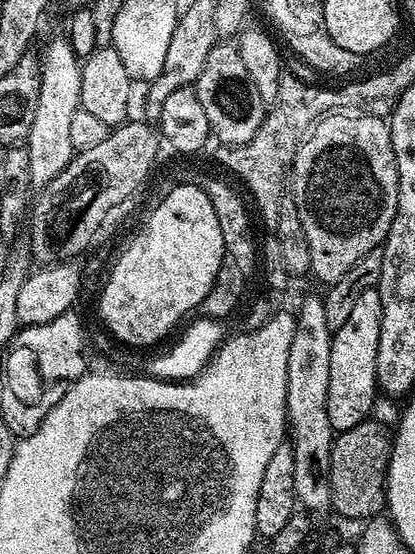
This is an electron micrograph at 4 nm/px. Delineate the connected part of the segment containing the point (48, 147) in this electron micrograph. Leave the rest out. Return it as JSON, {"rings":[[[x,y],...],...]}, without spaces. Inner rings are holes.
{"rings":[[[68,38],[53,39],[42,51],[39,51],[41,60],[41,84],[39,85],[39,101],[35,105],[35,121],[29,130],[27,146],[31,161],[31,181],[34,188],[46,187],[51,180],[74,157],[71,145],[71,117],[81,110],[81,63],[71,49]]]}

